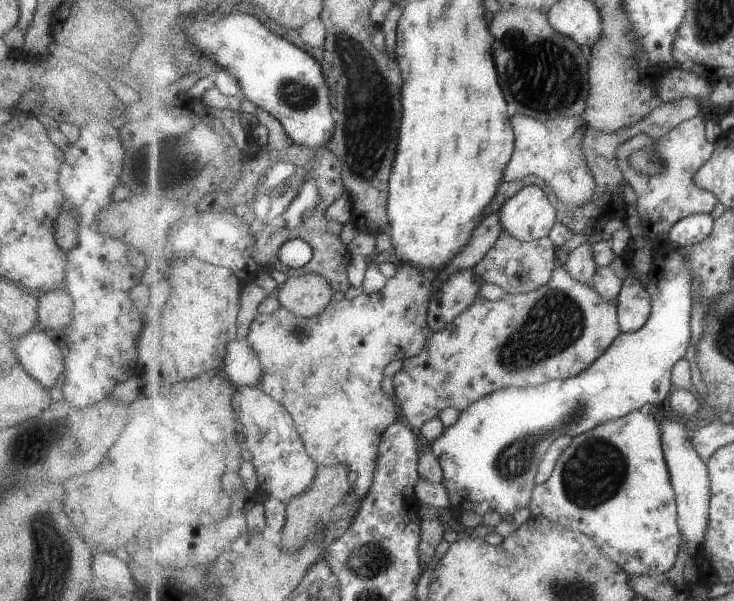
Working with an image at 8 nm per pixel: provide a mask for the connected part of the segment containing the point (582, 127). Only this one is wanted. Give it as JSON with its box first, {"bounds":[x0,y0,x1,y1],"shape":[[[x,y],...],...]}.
{"bounds":[503,114,597,206],"shape":[[[519,114],[509,120],[515,134],[515,152],[503,174],[503,182],[521,180],[532,174],[548,182],[558,200],[569,206],[587,206],[596,197],[597,182],[583,152],[584,136],[589,127],[583,117],[539,122]]]}

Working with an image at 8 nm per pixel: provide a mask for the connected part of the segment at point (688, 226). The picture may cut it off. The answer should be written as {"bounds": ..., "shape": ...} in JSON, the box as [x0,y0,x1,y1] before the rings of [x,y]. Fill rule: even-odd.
{"bounds":[668,213,713,246],"shape":[[[695,213],[676,222],[668,234],[668,240],[681,246],[695,246],[711,236],[713,218],[709,214]]]}

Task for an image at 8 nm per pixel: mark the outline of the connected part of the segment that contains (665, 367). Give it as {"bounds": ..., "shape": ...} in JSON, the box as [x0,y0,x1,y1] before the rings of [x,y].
{"bounds":[431,250,695,514],"shape":[[[677,250],[669,252],[667,258],[665,258],[665,276],[663,276],[663,270],[657,268],[657,278],[655,280],[649,280],[649,294],[652,295],[652,315],[649,317],[647,324],[636,330],[635,332],[622,332],[620,337],[617,338],[615,342],[607,349],[607,352],[598,358],[587,370],[581,372],[577,376],[567,378],[567,379],[555,379],[551,382],[537,386],[527,386],[527,387],[507,387],[504,389],[496,390],[491,394],[486,394],[483,398],[474,402],[471,406],[468,406],[467,409],[462,410],[459,413],[459,417],[455,423],[451,426],[445,428],[445,434],[439,436],[439,440],[434,442],[431,445],[431,450],[439,458],[443,470],[444,470],[444,480],[442,481],[443,486],[447,488],[449,492],[449,498],[451,499],[451,506],[463,510],[464,513],[471,514],[487,514],[487,512],[497,512],[499,514],[515,514],[517,510],[525,507],[529,507],[532,501],[533,491],[536,489],[537,481],[536,476],[539,474],[539,466],[545,458],[545,454],[549,452],[549,449],[552,448],[553,442],[557,438],[562,436],[569,435],[572,437],[579,436],[589,430],[597,428],[600,424],[605,424],[605,422],[617,420],[621,416],[627,416],[627,414],[632,413],[637,409],[651,409],[651,408],[660,408],[667,406],[667,399],[669,395],[675,389],[675,386],[672,381],[672,372],[674,365],[676,365],[682,358],[687,354],[689,350],[689,340],[691,340],[691,308],[693,308],[693,278],[695,272],[693,272],[693,264],[689,262],[689,258],[685,258],[683,254],[679,254]]]}

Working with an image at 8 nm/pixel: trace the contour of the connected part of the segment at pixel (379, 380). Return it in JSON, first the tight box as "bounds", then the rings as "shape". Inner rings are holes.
{"bounds":[246,262,441,500],"shape":[[[405,262],[397,265],[397,271],[388,279],[388,282],[381,290],[380,293],[365,293],[362,292],[358,297],[354,299],[342,299],[341,301],[332,300],[327,308],[316,316],[315,318],[303,318],[293,314],[293,311],[287,310],[283,305],[279,310],[273,312],[273,314],[264,315],[258,313],[257,318],[254,318],[249,326],[249,333],[246,336],[246,341],[251,345],[251,348],[257,352],[262,362],[264,377],[261,378],[259,388],[263,389],[269,396],[275,398],[287,407],[287,410],[292,414],[296,420],[297,428],[300,435],[304,439],[304,445],[308,450],[308,453],[312,455],[313,460],[318,465],[325,465],[328,467],[335,467],[336,465],[347,465],[350,470],[356,472],[356,479],[352,485],[352,494],[359,500],[363,500],[371,490],[373,482],[375,480],[375,470],[377,470],[377,456],[379,454],[381,440],[384,437],[384,432],[393,423],[397,422],[398,404],[395,404],[396,399],[394,396],[389,396],[385,390],[383,390],[383,378],[385,376],[385,368],[388,364],[396,360],[404,360],[413,358],[418,354],[421,354],[427,345],[430,343],[430,338],[434,335],[432,327],[428,323],[428,310],[430,307],[430,300],[433,292],[433,282],[441,274],[440,270],[421,270],[421,266],[411,266],[411,264],[405,264]]]}

